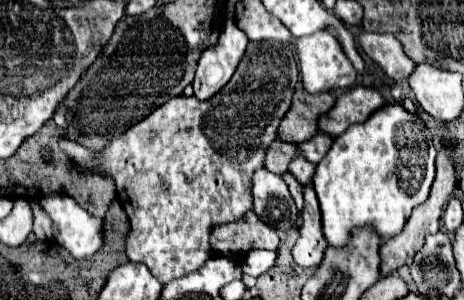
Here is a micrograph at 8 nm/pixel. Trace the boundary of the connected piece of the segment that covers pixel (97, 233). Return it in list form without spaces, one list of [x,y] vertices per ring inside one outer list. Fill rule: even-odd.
[[[51,194],[41,198],[41,206],[57,224],[55,242],[75,260],[91,258],[103,246],[103,218],[89,214],[71,196]]]

